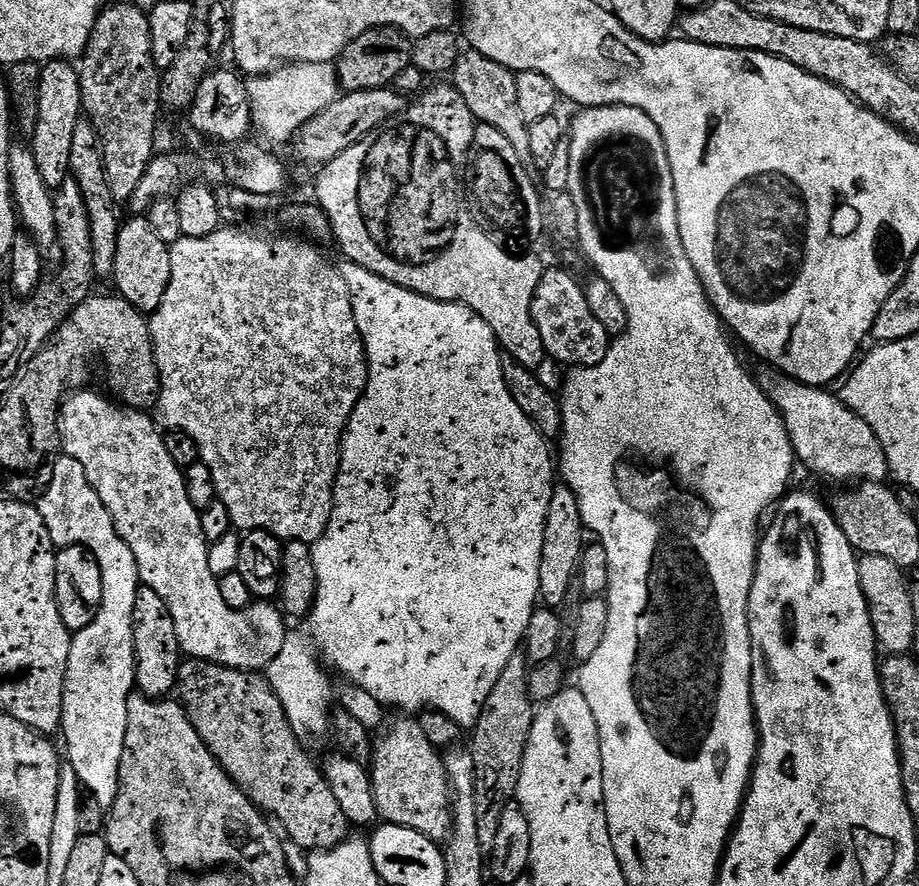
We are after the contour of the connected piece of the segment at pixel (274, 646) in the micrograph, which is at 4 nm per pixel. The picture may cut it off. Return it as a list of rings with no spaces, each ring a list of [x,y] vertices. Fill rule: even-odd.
[[[73,391],[64,397],[64,403],[60,406],[63,455],[82,462],[82,470],[86,470],[90,486],[94,486],[98,498],[102,498],[122,542],[130,546],[130,554],[134,554],[138,562],[141,585],[154,590],[154,594],[166,602],[170,618],[174,618],[181,653],[193,660],[219,664],[221,668],[236,668],[240,672],[266,670],[270,662],[282,654],[282,646],[290,631],[289,625],[284,625],[286,617],[283,611],[272,602],[253,602],[249,608],[242,610],[226,606],[220,581],[210,570],[207,557],[210,543],[203,534],[201,509],[190,502],[184,481],[185,469],[179,468],[174,458],[170,458],[164,432],[156,429],[157,421],[152,421],[147,411],[133,410],[119,403],[111,404],[106,397],[88,391]]]

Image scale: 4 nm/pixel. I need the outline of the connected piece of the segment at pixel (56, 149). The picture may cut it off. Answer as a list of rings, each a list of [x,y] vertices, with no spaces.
[[[57,58],[47,61],[40,69],[40,89],[38,90],[38,118],[36,130],[31,137],[30,147],[34,154],[34,162],[38,162],[38,170],[42,173],[42,182],[53,190],[58,190],[62,182],[70,179],[70,149],[74,139],[74,126],[82,118],[82,90],[80,89],[80,73],[72,68],[67,59]]]

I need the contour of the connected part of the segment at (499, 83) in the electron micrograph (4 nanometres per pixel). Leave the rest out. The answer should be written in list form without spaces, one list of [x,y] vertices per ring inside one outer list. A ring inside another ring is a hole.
[[[471,50],[461,51],[456,64],[450,73],[451,83],[466,98],[466,106],[470,106],[475,119],[480,124],[494,126],[506,138],[510,138],[510,146],[518,153],[522,166],[529,170],[537,167],[534,154],[530,154],[530,134],[528,123],[522,118],[522,110],[518,110],[518,82],[516,73],[511,72],[506,66],[486,58],[486,54],[478,54]]]

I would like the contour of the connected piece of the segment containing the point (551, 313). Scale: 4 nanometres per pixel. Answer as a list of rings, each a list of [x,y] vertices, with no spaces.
[[[548,266],[532,299],[532,321],[538,326],[538,334],[542,334],[545,353],[572,368],[598,366],[598,362],[606,358],[610,343],[610,333],[598,318],[594,318],[584,289],[585,285],[579,284],[566,269]]]

